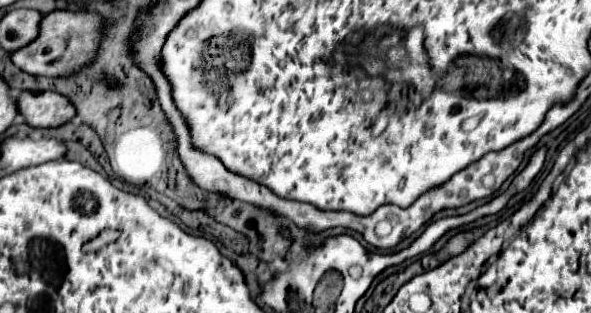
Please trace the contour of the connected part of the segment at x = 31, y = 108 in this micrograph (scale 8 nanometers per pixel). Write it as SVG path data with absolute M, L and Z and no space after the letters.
M22 92L18 110L34 128L58 128L74 114L74 104L58 92Z

